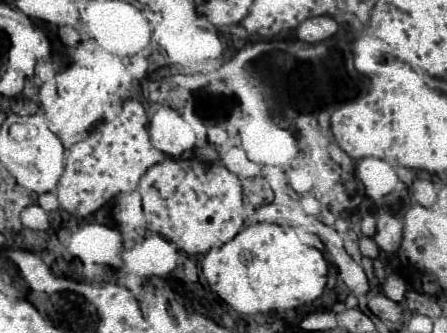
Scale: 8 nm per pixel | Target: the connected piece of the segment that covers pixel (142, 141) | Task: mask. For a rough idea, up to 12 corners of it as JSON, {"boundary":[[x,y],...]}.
{"boundary":[[143,106],[71,146],[59,204],[87,218],[167,156]]}

